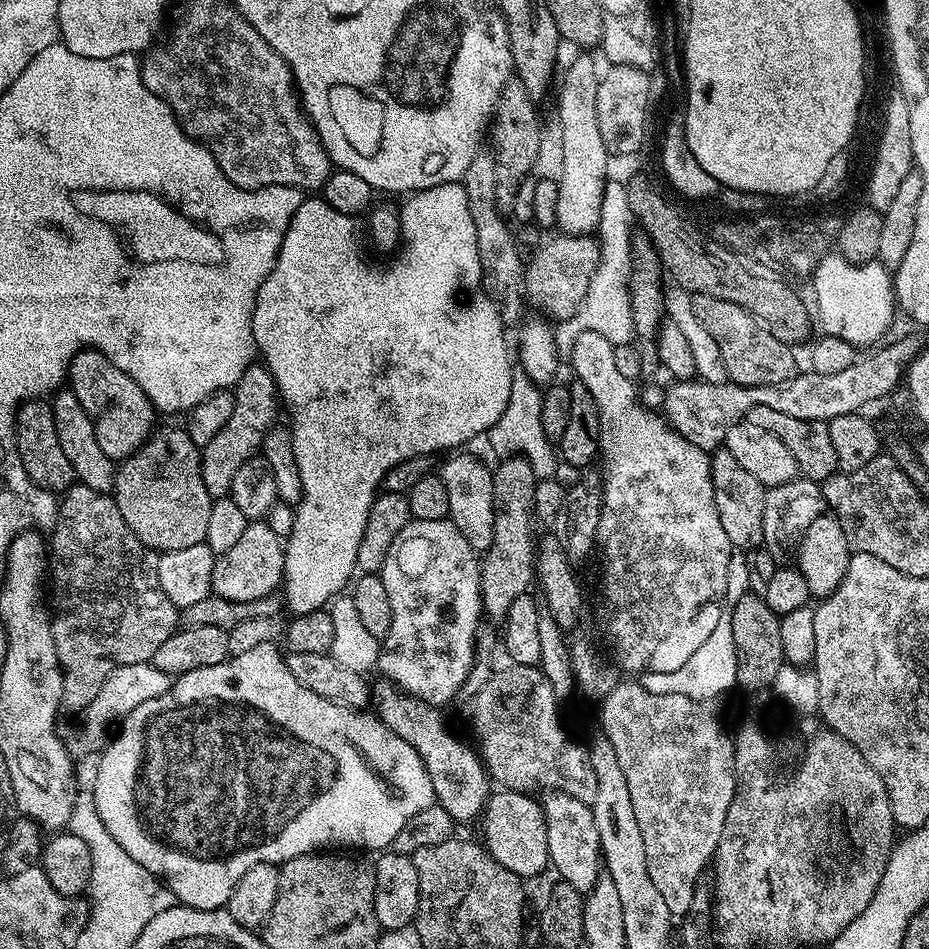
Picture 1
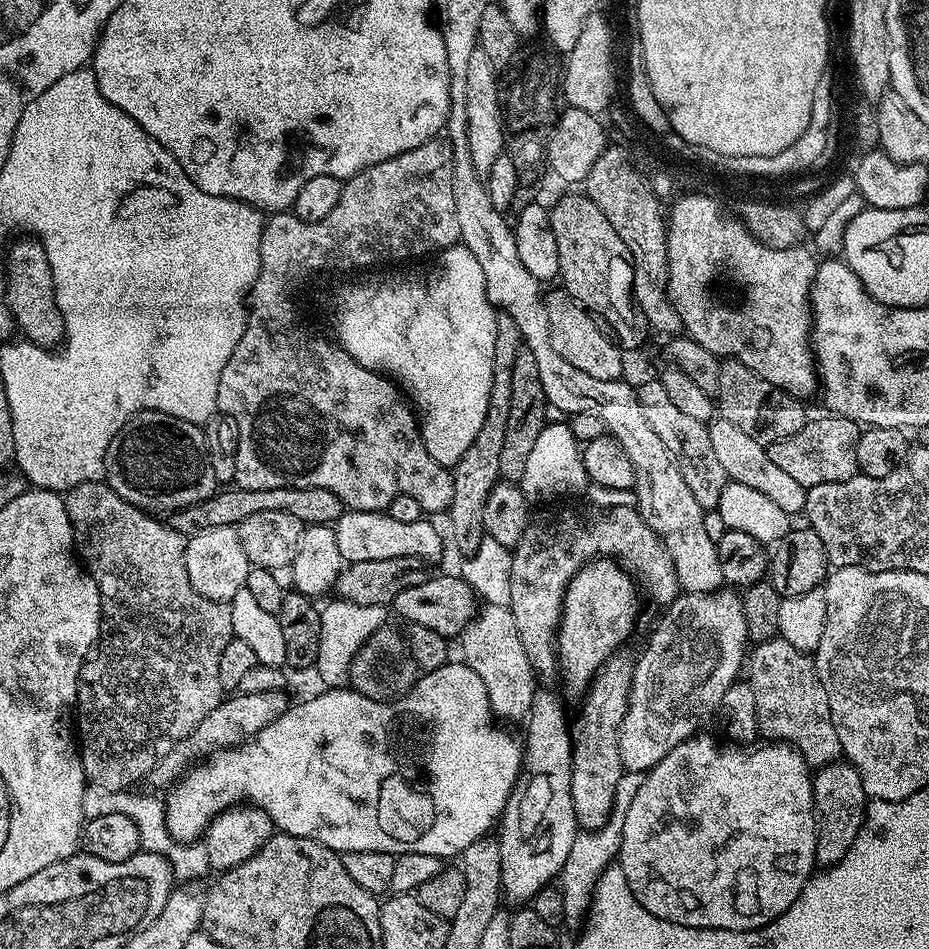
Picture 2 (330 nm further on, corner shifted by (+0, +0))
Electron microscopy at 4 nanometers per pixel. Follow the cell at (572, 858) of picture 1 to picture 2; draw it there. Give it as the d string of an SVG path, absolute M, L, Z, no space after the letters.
M485 603L479 609L478 614L464 629L459 637L458 643L464 647L463 663L470 666L470 670L474 670L474 674L478 674L478 678L482 678L482 682L488 691L489 705L496 704L520 704L524 700L524 696L531 697L534 692L532 683L538 680L537 673L532 670L530 658L526 658L526 646L522 646L522 638L518 634L518 622L514 622L514 614L511 607L502 605L492 605Z

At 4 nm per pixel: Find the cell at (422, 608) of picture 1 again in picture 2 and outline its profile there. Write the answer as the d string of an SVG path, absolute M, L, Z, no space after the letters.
M345 511L334 525L341 561L417 556L425 562L433 562L432 560L438 559L443 554L444 540L440 537L439 530L428 520L431 519L422 518L418 522L398 522L384 512Z

